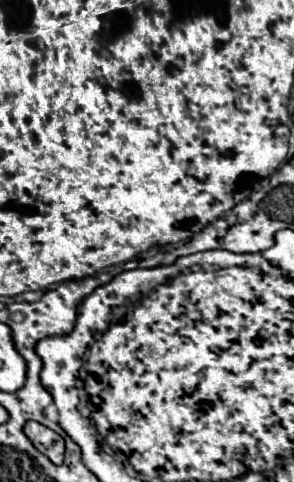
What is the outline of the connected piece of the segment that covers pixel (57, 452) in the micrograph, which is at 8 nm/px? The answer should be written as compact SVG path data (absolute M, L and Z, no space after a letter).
M26 422L24 434L30 438L30 442L38 452L42 452L52 460L52 464L58 466L64 462L64 440L60 434L56 434L54 430L50 430L40 422Z

